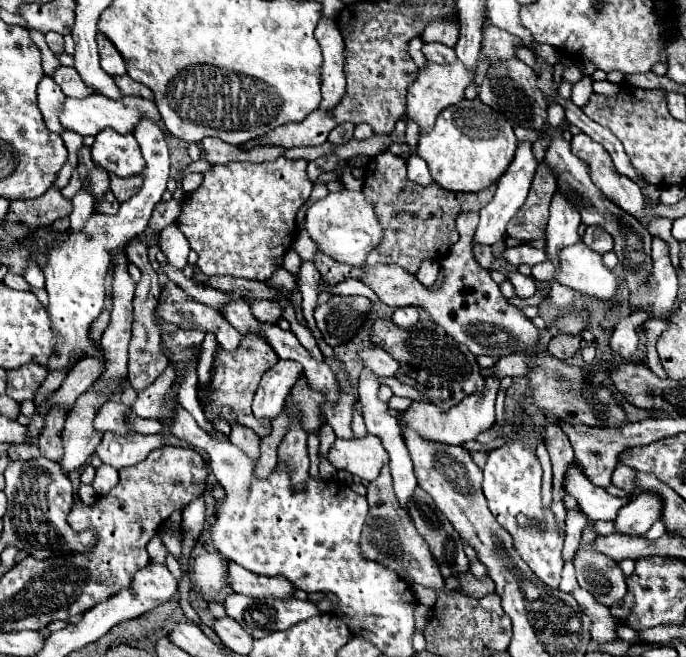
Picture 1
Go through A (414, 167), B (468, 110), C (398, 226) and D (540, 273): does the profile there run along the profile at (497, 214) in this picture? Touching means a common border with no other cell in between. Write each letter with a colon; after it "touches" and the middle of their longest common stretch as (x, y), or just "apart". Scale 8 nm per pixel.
A: apart
B: touches (509, 163)
C: touches (491, 199)
D: apart

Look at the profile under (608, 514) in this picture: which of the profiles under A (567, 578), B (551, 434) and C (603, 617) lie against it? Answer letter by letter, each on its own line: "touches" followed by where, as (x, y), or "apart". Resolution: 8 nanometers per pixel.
A: apart
B: touches (562, 475)
C: apart

